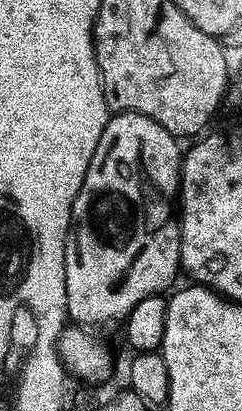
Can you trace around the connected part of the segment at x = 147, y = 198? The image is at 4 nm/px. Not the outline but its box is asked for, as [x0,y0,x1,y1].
[62,112,182,330]

